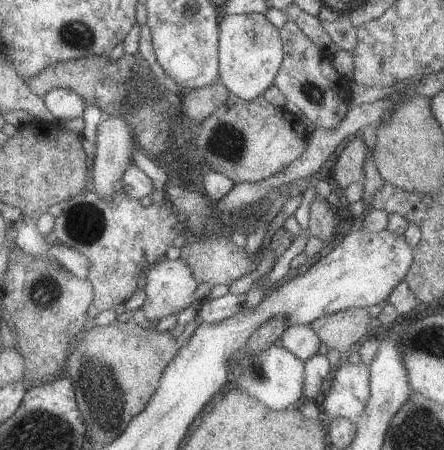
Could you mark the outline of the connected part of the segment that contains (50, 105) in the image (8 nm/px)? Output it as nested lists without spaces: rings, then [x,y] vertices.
[[[55,87],[42,97],[47,110],[60,122],[83,114],[87,103],[71,89]]]

